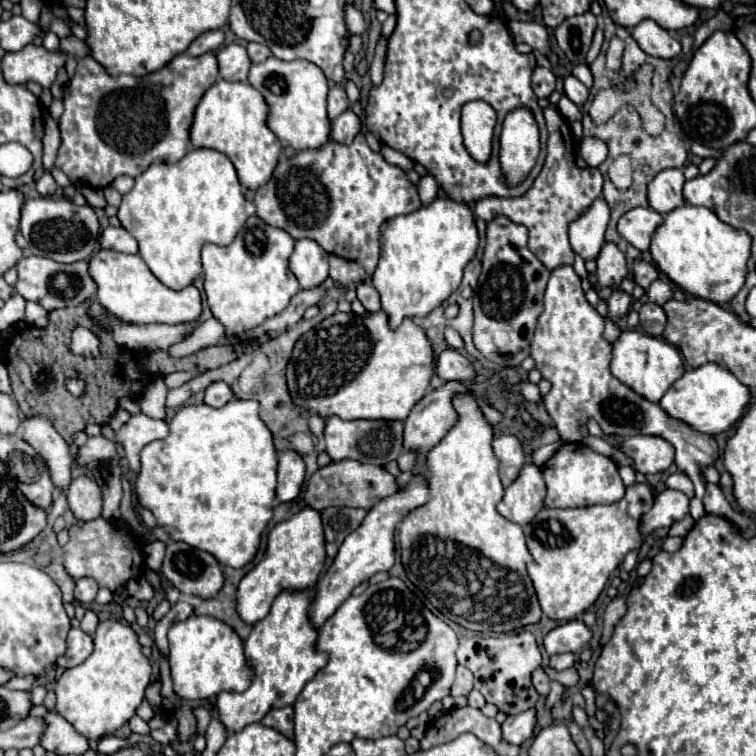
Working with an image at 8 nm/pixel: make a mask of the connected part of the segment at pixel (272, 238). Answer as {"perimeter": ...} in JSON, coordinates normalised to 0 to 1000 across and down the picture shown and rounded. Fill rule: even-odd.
{"perimeter":[[[331,286],[307,323],[291,328],[272,323],[267,328],[270,386],[283,421],[299,434],[299,444],[317,444],[352,421],[370,415],[384,394],[397,384],[394,370],[381,357],[381,341],[389,331],[389,317],[362,299],[352,299],[344,288]]]}

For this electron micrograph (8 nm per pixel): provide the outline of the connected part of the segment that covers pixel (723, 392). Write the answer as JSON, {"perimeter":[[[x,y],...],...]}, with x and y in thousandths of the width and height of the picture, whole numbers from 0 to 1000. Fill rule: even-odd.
{"perimeter":[[[931,481],[918,489],[907,489],[902,500],[897,500],[884,519],[870,532],[873,540],[886,548],[889,553],[897,553],[907,558],[913,566],[929,571],[929,574],[952,574],[960,571],[984,545],[987,534],[992,529],[992,519],[987,511],[981,511],[971,495],[963,489],[955,489],[944,481]]]}

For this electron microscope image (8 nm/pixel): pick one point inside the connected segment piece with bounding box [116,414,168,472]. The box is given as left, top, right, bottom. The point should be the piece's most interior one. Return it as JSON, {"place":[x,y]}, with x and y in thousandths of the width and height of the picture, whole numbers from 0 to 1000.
{"place":[185,569]}

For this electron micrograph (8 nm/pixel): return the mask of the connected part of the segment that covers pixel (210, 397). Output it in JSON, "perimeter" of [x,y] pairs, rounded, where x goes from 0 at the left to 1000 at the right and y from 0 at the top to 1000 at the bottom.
{"perimeter":[[[283,505],[272,513],[272,521],[270,521],[270,534],[280,537],[280,540],[291,540],[296,537],[299,532],[304,532],[310,526],[304,511],[299,511],[296,505]]]}

